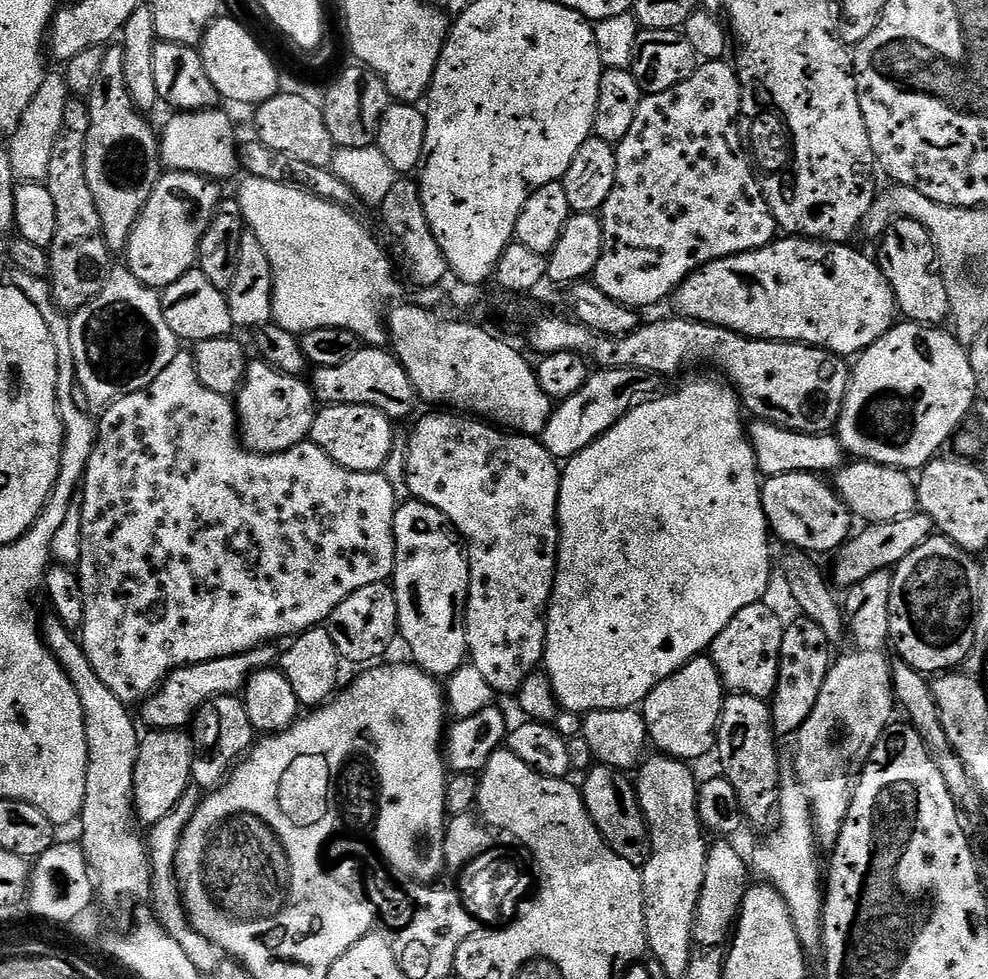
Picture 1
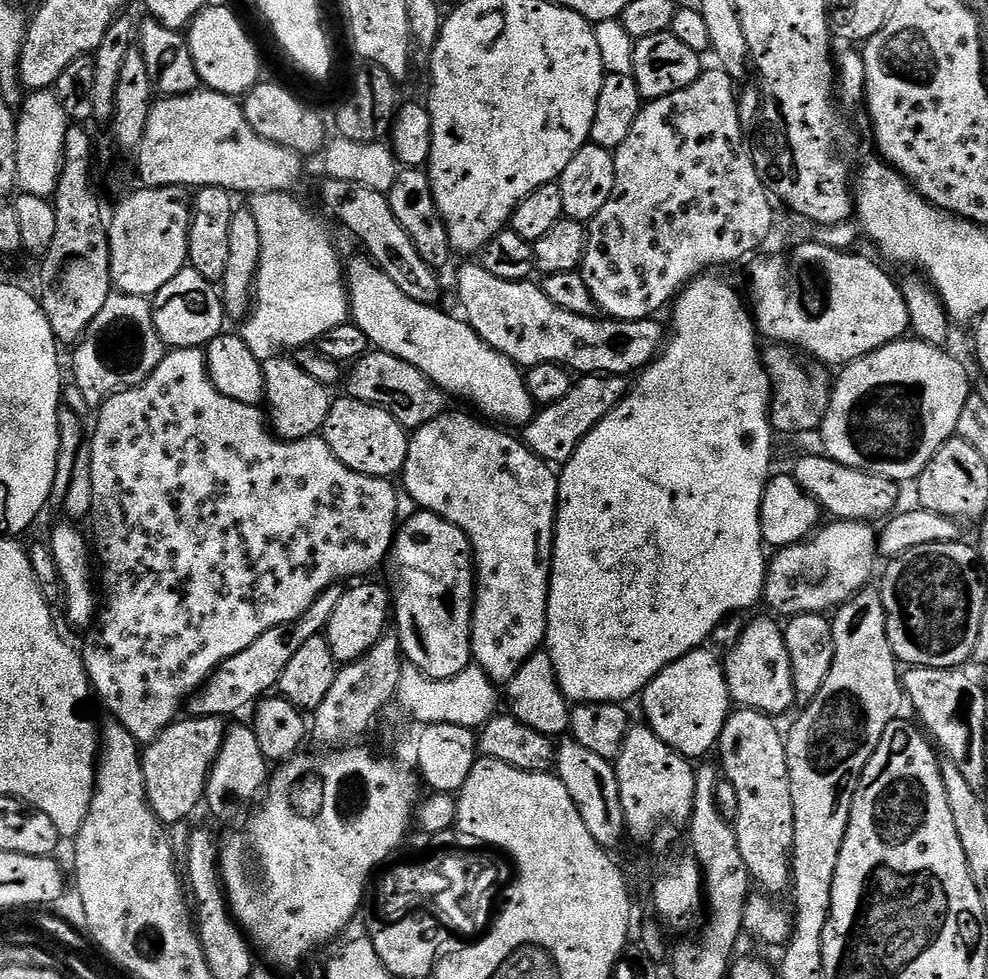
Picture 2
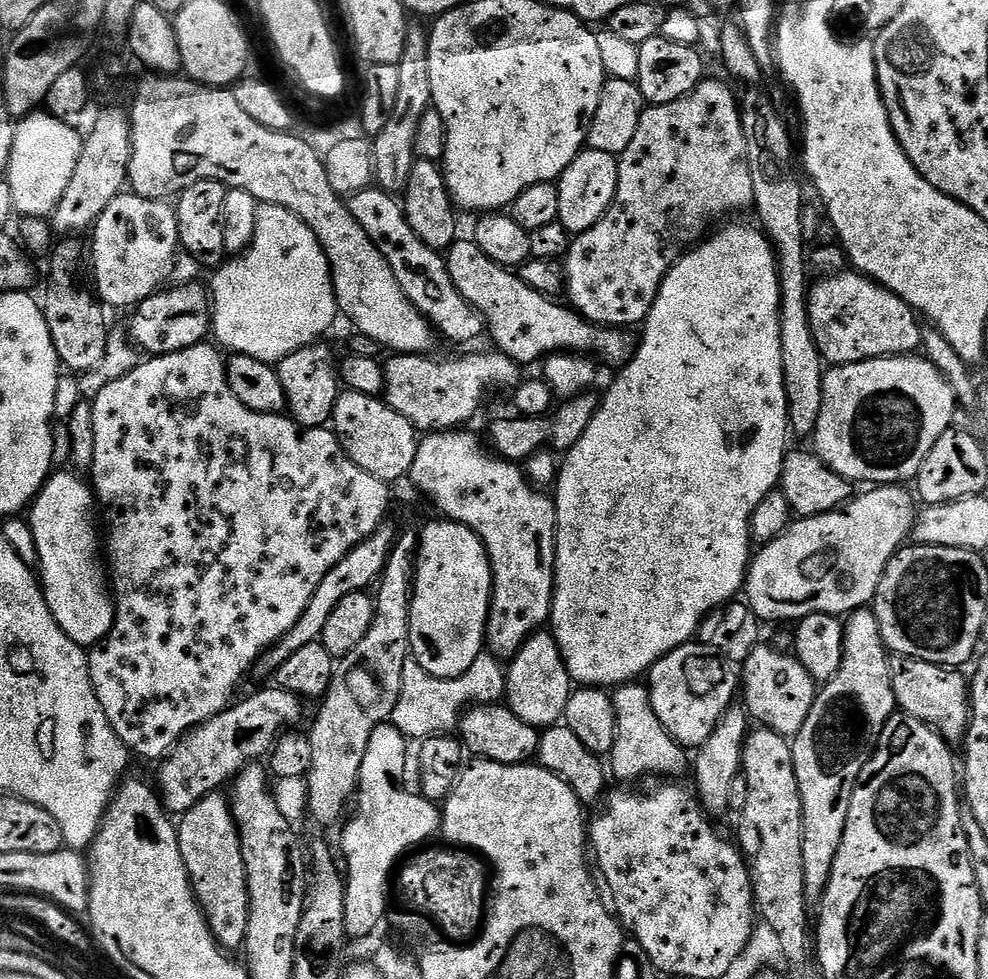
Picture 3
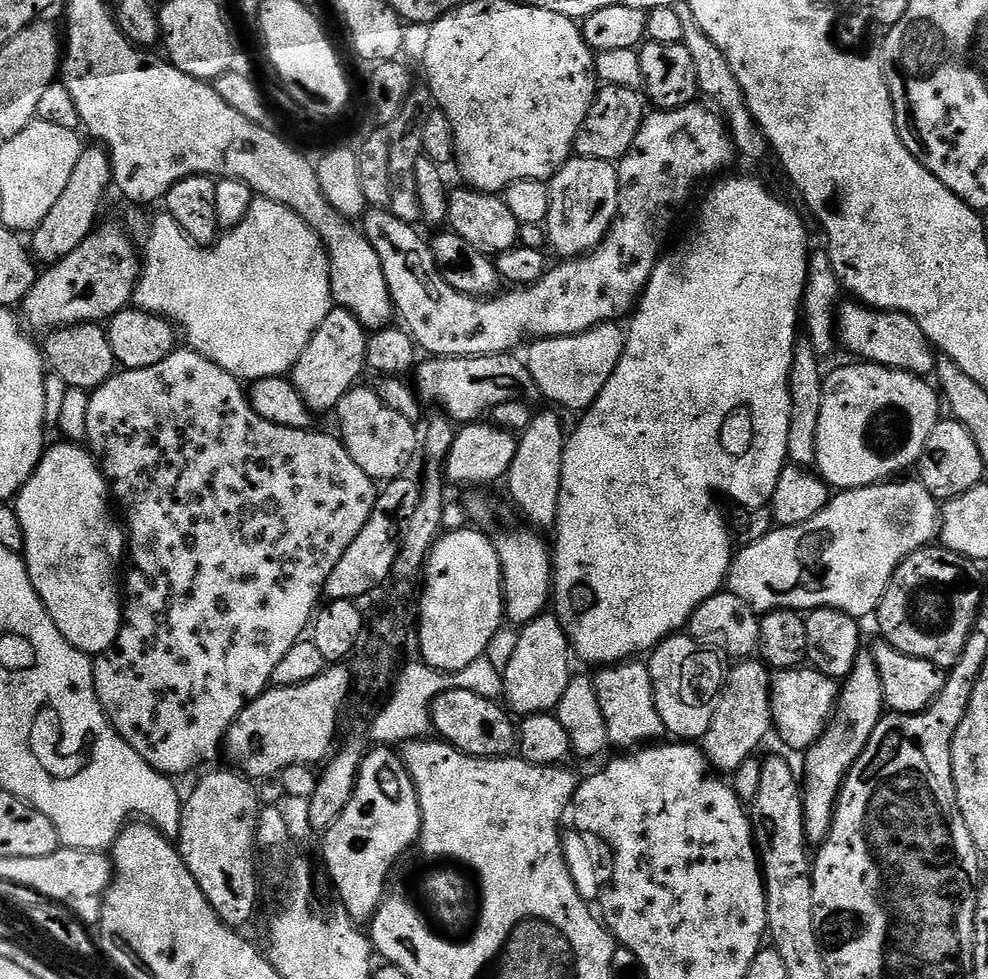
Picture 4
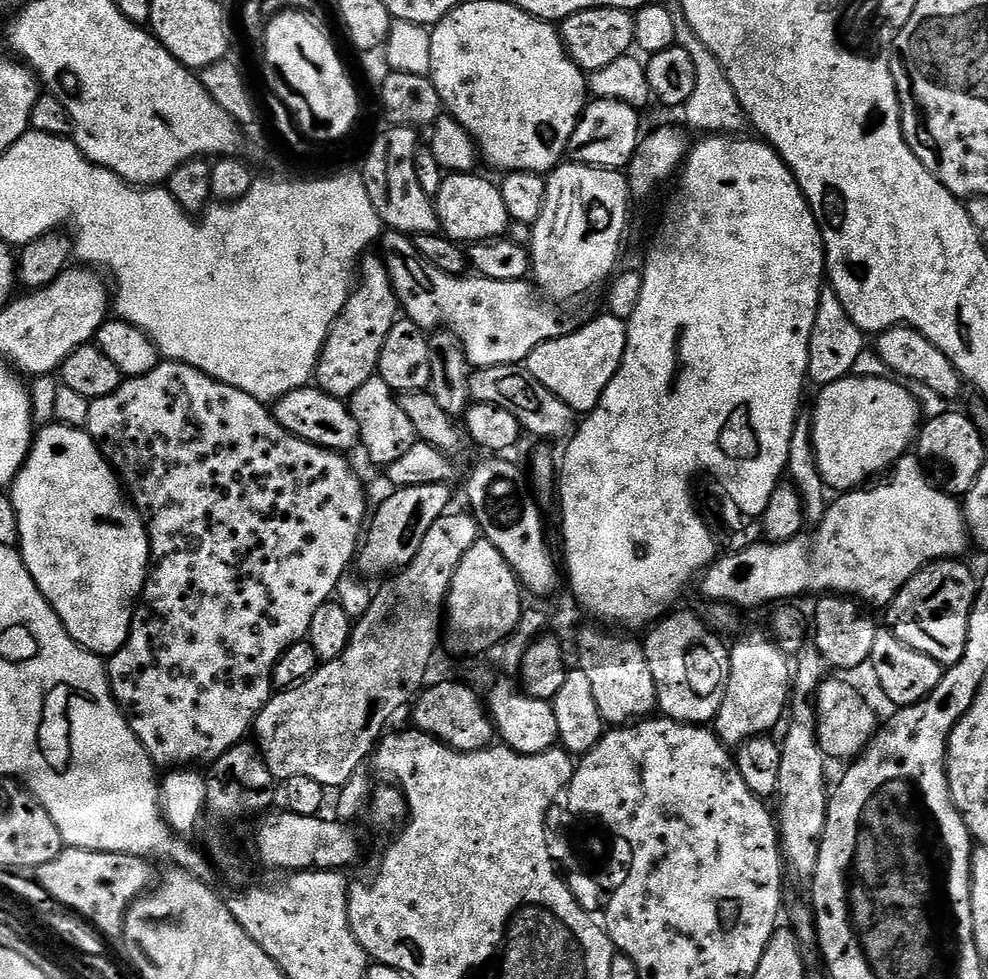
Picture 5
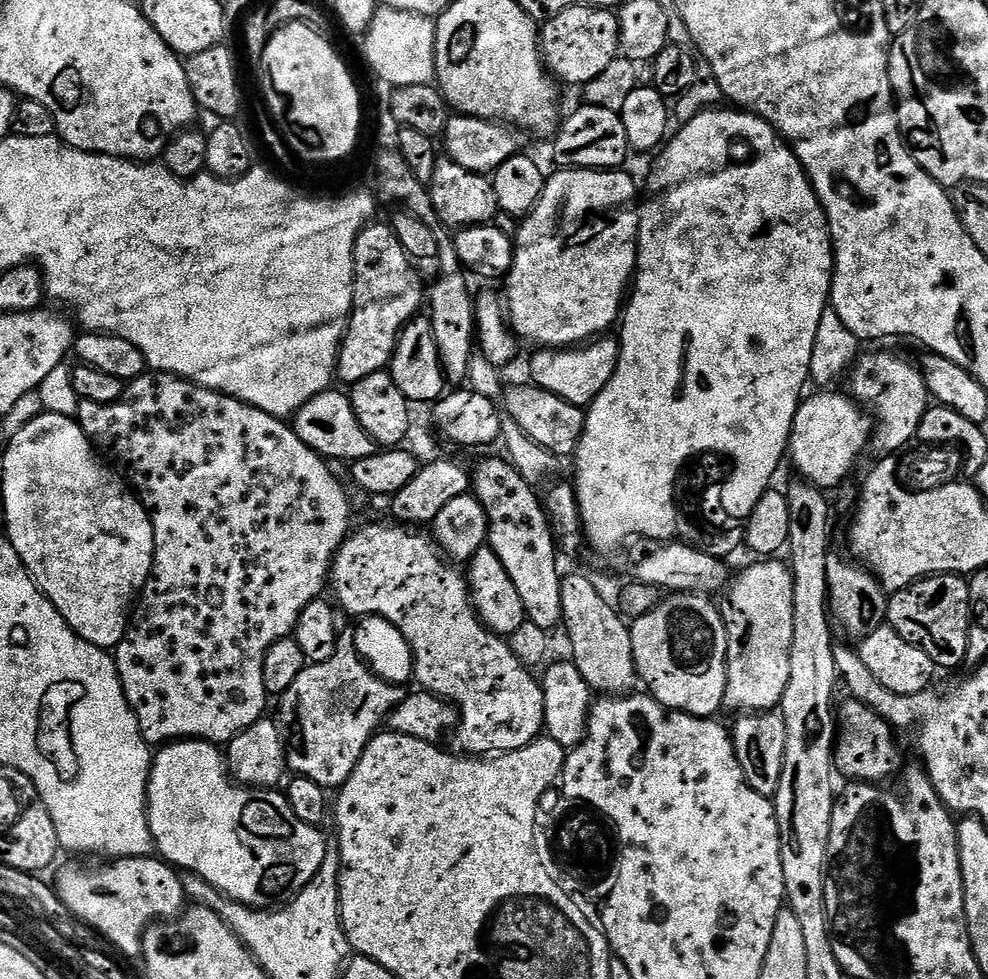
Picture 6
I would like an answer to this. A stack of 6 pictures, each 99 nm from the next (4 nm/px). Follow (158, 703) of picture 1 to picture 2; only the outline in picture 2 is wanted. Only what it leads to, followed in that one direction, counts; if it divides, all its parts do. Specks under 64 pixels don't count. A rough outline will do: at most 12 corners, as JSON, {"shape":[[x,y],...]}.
{"shape":[[333,586],[293,624],[226,658],[187,701],[193,717],[229,718],[279,685],[338,606]]}

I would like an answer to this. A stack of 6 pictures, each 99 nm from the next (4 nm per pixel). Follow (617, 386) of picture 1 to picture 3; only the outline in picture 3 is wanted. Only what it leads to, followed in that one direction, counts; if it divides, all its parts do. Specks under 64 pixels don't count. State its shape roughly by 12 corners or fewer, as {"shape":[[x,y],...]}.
{"shape":[[587,390],[549,416],[494,421],[486,435],[503,460],[547,448],[568,453],[601,397]]}

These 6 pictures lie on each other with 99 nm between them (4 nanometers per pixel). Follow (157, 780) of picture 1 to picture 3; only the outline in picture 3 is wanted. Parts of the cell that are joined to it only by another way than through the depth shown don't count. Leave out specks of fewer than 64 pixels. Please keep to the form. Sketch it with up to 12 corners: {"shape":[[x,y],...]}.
{"shape":[[279,686],[233,703],[160,768],[169,813],[189,812],[263,761],[300,720]]}

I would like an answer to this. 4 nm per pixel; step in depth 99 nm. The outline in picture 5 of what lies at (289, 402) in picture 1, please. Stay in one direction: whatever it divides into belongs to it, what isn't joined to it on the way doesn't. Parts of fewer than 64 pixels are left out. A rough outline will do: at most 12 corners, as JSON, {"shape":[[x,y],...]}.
{"shape":[[379,255],[330,326],[315,387],[343,401],[377,375],[398,301]]}

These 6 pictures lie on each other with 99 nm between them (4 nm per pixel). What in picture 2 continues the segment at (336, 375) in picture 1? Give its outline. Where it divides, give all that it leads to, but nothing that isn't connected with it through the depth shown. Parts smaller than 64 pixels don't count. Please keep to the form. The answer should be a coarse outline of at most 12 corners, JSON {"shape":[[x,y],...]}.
{"shape":[[394,354],[351,365],[347,395],[406,430],[446,410],[445,393]]}

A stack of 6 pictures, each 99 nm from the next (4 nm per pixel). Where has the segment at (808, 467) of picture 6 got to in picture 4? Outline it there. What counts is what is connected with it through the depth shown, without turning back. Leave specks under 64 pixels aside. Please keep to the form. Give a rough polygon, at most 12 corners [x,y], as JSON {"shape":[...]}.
{"shape":[[871,362],[825,375],[814,468],[836,490],[919,465],[941,397]]}

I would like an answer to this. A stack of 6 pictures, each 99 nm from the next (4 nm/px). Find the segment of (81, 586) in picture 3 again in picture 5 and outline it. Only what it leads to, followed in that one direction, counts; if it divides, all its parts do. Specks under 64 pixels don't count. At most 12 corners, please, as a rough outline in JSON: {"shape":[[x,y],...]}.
{"shape":[[88,431],[35,433],[18,551],[74,642],[111,658],[152,558]]}

